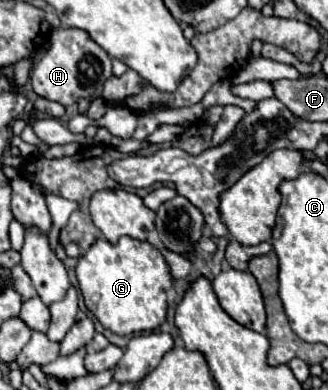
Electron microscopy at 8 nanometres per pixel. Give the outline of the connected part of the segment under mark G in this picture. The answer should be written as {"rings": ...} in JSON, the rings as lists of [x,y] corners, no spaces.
{"rings":[[[123,236],[117,244],[97,240],[79,260],[79,290],[87,310],[111,332],[129,336],[133,332],[155,330],[167,314],[167,290],[173,286],[169,266],[159,250],[149,242]]]}

